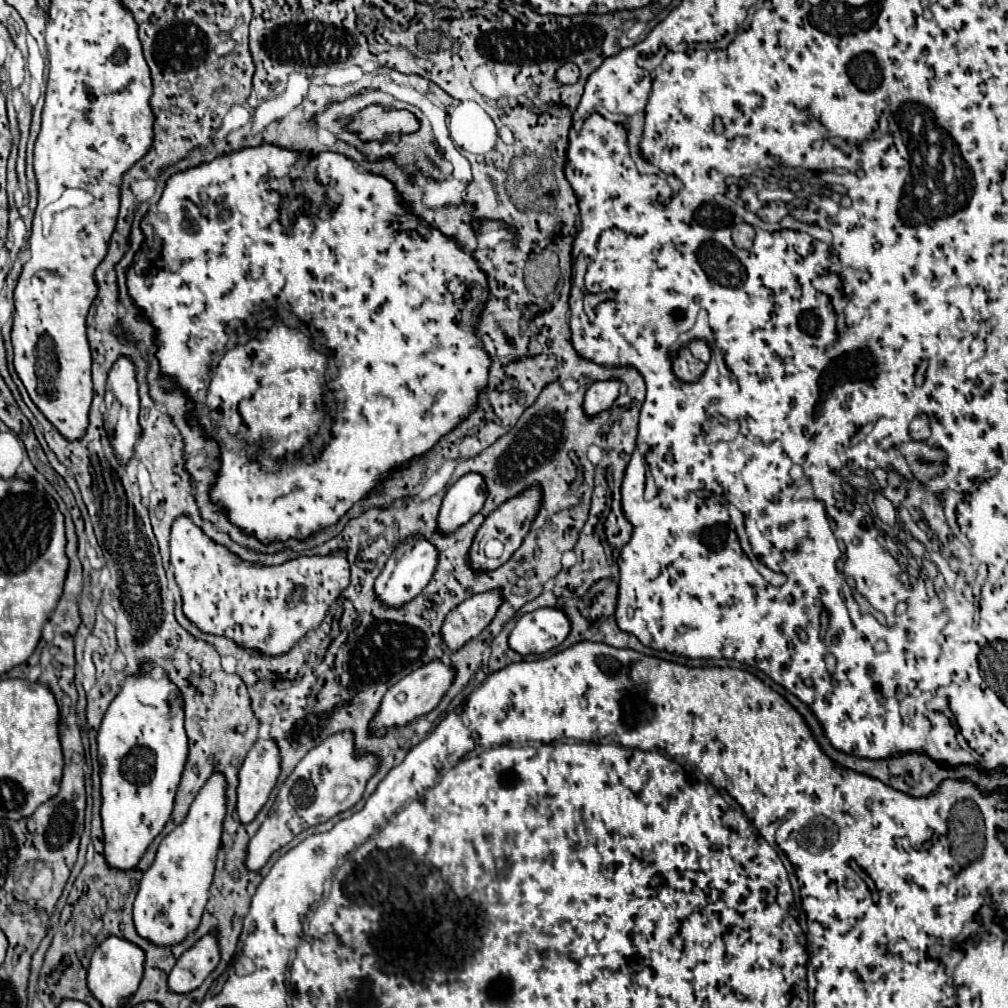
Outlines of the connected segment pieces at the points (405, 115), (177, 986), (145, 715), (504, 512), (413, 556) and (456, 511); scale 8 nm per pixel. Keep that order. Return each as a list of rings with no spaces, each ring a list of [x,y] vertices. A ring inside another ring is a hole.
[[[369,106],[359,112],[349,130],[357,130],[363,140],[381,140],[387,132],[415,132],[419,128],[417,118],[407,110],[385,110],[381,106]]]
[[[215,934],[203,936],[177,960],[169,974],[169,988],[175,994],[189,994],[203,984],[203,980],[219,964],[219,946]]]
[[[143,664],[141,676],[127,676],[121,692],[111,702],[99,734],[97,734],[97,760],[101,766],[101,820],[103,820],[103,844],[105,860],[111,868],[131,870],[141,860],[155,836],[161,834],[173,812],[175,792],[181,780],[181,772],[187,760],[187,734],[183,728],[183,698],[175,684],[167,678],[153,680],[149,676],[151,666]]]
[[[535,486],[535,488],[525,490],[521,496],[511,498],[509,502],[501,504],[493,514],[489,514],[489,516],[485,518],[485,522],[479,526],[479,530],[477,530],[475,538],[473,538],[471,550],[469,550],[469,566],[471,566],[471,570],[475,570],[475,572],[491,572],[491,570],[503,566],[503,564],[513,556],[513,552],[521,546],[523,538],[527,536],[529,526],[531,526],[531,522],[533,522],[533,518],[535,518],[535,512],[537,512],[537,508],[539,508],[539,502],[541,502],[541,490]],[[493,538],[503,544],[503,554],[501,554],[499,558],[487,558],[485,552],[483,552],[485,544],[487,544],[489,540],[493,540]]]
[[[413,536],[401,542],[387,560],[379,578],[375,580],[375,594],[379,596],[379,602],[387,604],[389,608],[401,608],[407,602],[411,602],[429,584],[435,572],[435,564],[437,564],[437,550],[421,536]]]
[[[465,474],[459,478],[445,494],[439,516],[437,528],[441,536],[449,536],[451,532],[459,530],[471,516],[475,516],[485,502],[485,482],[479,474]]]

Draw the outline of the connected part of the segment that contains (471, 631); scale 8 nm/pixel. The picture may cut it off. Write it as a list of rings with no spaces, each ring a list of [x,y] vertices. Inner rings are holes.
[[[497,590],[475,594],[453,608],[441,626],[441,640],[449,652],[457,652],[471,638],[481,634],[481,630],[493,620],[501,596]]]

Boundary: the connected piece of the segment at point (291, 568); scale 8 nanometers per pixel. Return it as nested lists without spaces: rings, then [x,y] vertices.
[[[179,516],[171,528],[171,566],[175,582],[183,596],[183,614],[205,634],[225,636],[235,640],[239,648],[259,652],[261,656],[283,656],[287,654],[307,632],[317,630],[325,620],[331,604],[349,586],[349,564],[345,552],[331,556],[313,556],[289,560],[281,566],[259,568],[247,562],[235,562],[223,546],[211,542],[187,516]]]

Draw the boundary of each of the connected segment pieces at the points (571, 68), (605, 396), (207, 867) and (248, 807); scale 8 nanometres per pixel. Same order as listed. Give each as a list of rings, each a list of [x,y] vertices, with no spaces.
[[[573,62],[563,64],[563,66],[555,72],[555,78],[557,78],[557,82],[563,84],[563,86],[575,84],[577,78],[579,78],[579,68],[577,68],[577,64],[573,64]]]
[[[595,382],[583,400],[583,412],[587,416],[597,416],[605,412],[619,396],[619,382]]]
[[[213,774],[207,780],[207,784],[199,790],[197,798],[193,800],[187,818],[171,834],[167,834],[163,838],[153,866],[141,878],[139,892],[133,902],[133,922],[135,922],[135,930],[139,932],[139,936],[149,940],[151,944],[169,948],[171,944],[183,942],[191,932],[197,930],[205,904],[207,904],[207,898],[209,898],[209,886],[213,882],[215,856],[217,856],[217,848],[221,842],[223,816],[225,816],[225,778],[221,774]]]
[[[257,740],[253,744],[253,748],[249,750],[241,770],[239,770],[239,786],[237,786],[237,816],[241,824],[249,824],[259,810],[263,808],[263,804],[267,802],[275,782],[279,776],[279,750],[275,746],[273,740]]]

